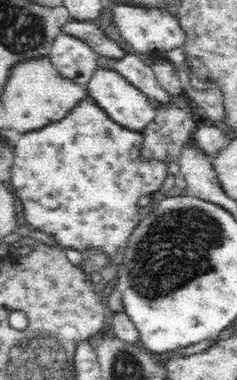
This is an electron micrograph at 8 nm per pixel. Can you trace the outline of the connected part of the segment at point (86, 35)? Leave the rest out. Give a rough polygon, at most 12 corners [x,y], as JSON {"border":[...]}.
{"border":[[70,18],[62,30],[98,55],[120,58],[124,49],[92,21]]}

